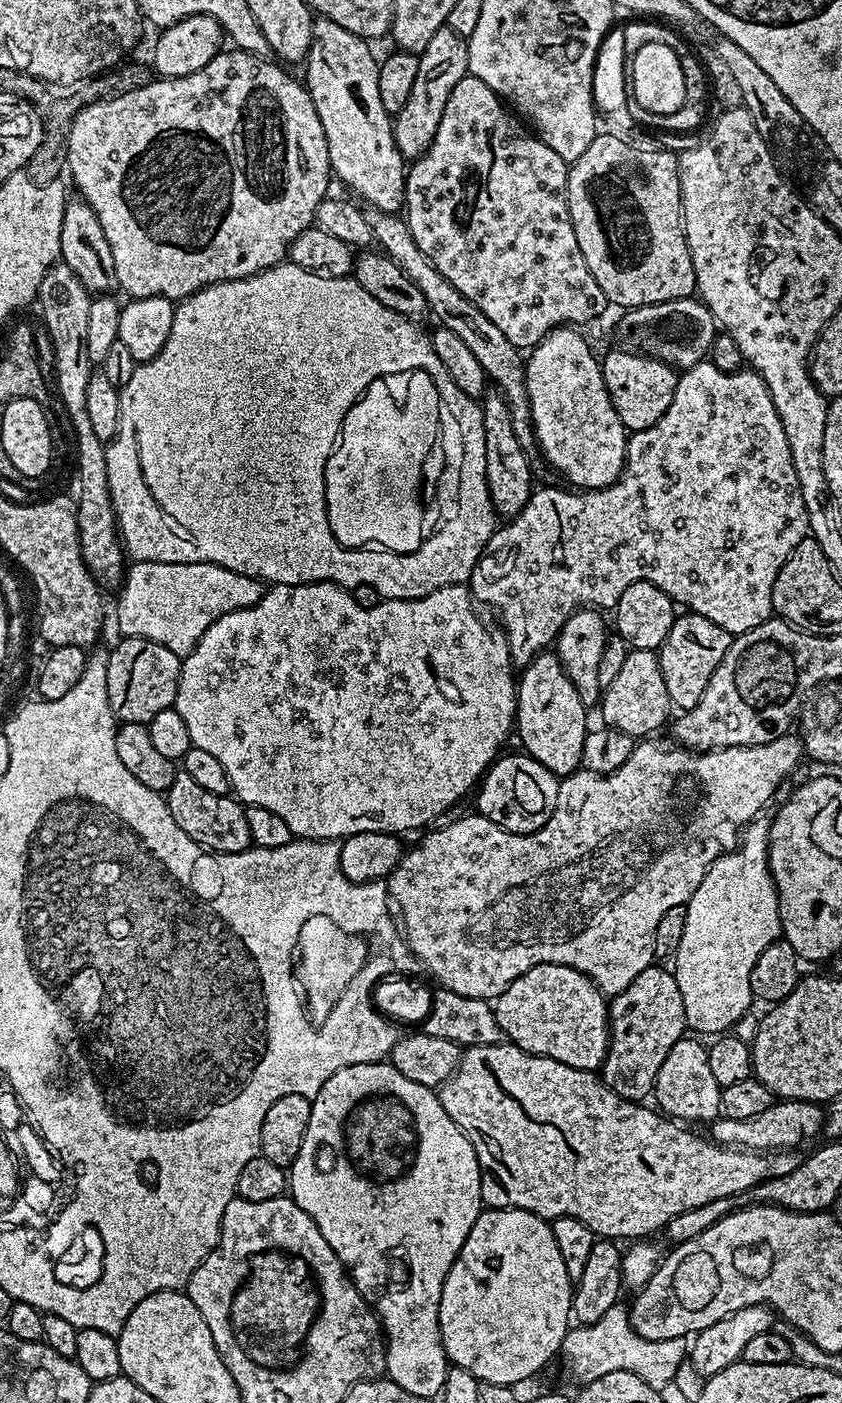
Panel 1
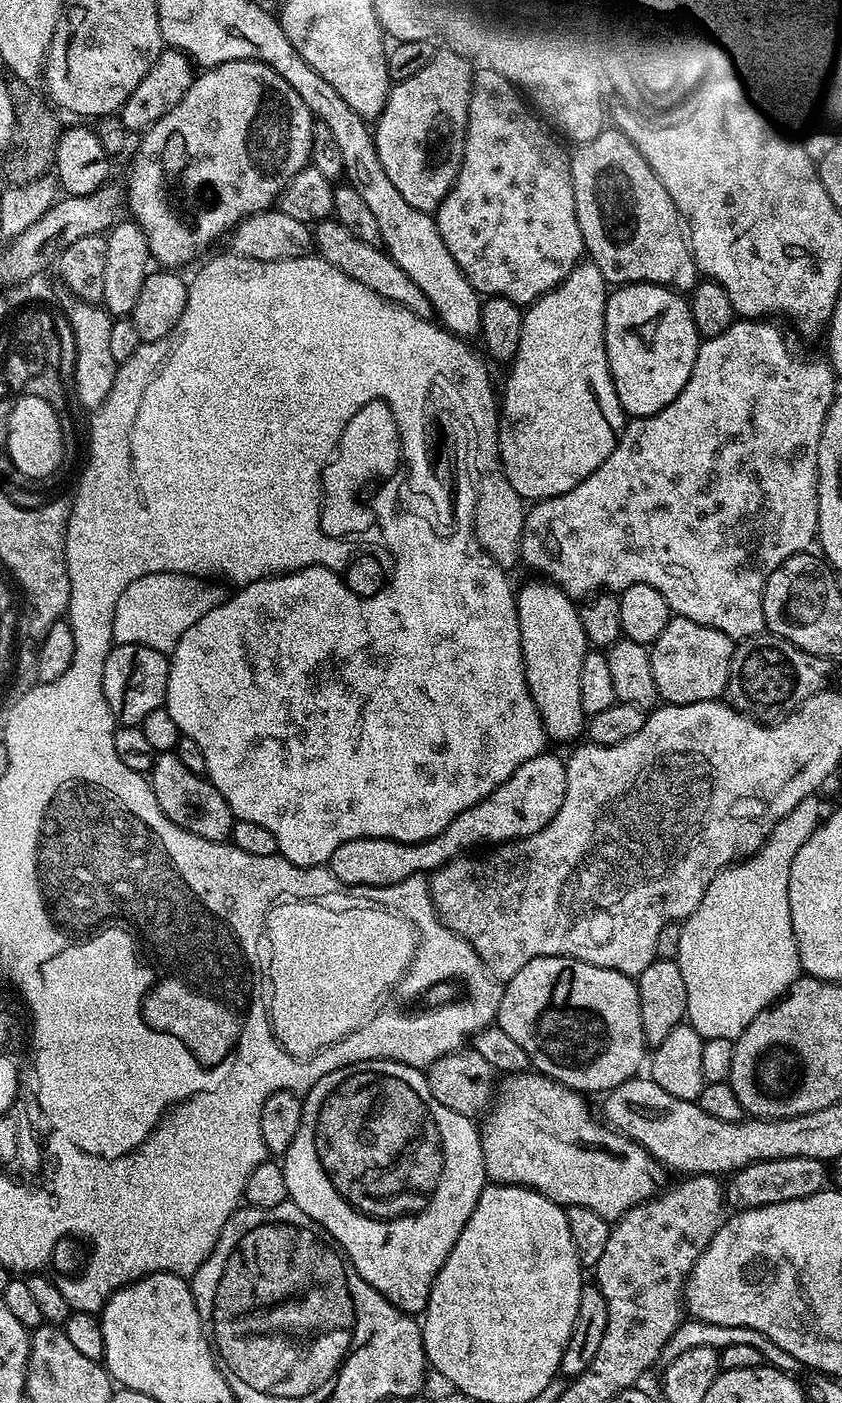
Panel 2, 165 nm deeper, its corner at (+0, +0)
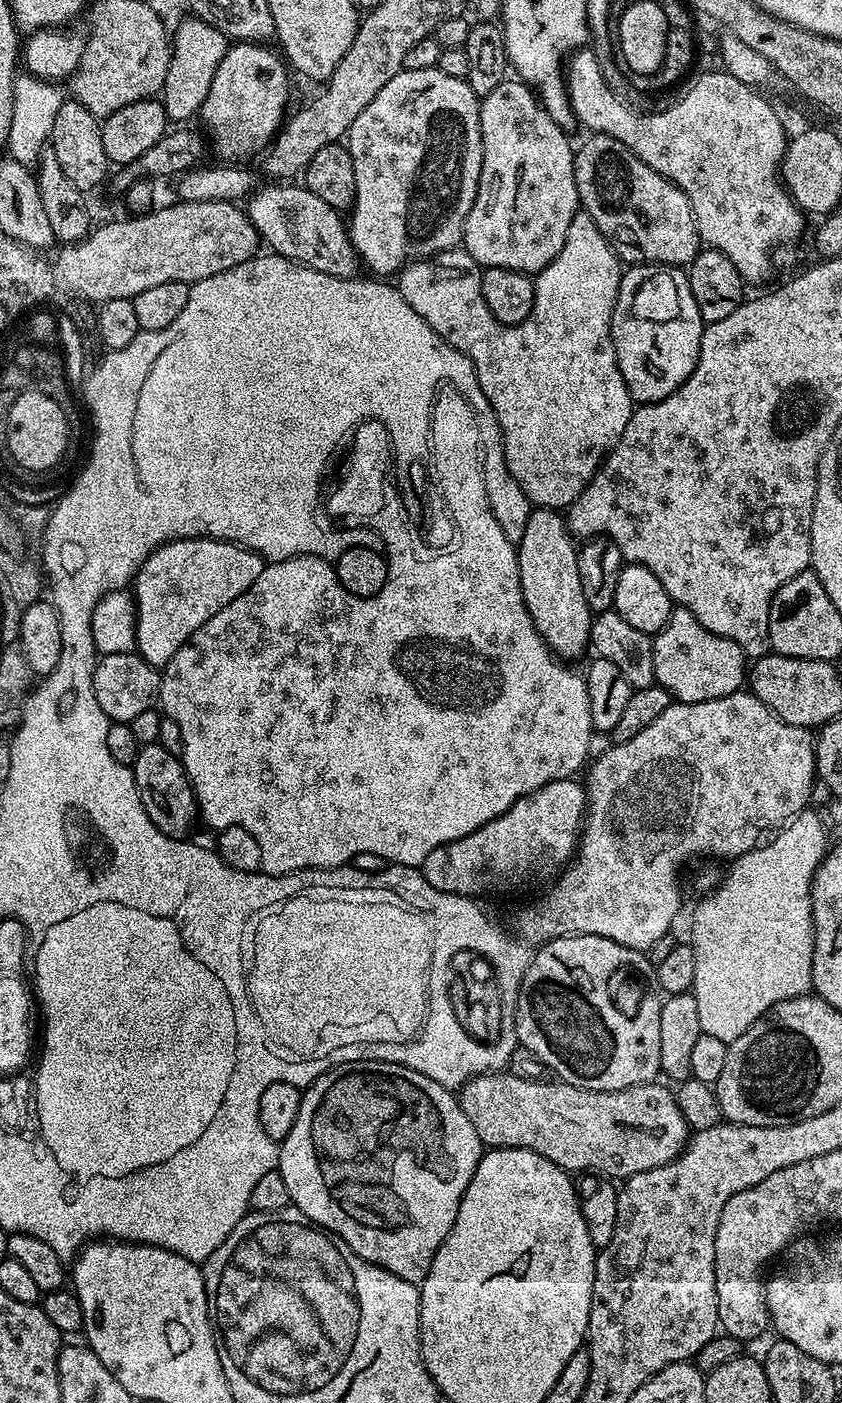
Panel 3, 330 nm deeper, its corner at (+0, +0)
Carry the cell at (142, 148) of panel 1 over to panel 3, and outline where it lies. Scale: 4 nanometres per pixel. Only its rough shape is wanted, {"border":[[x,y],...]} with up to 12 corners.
{"border":[[233,43],[198,116],[220,156],[259,157],[285,123],[289,69]]}

